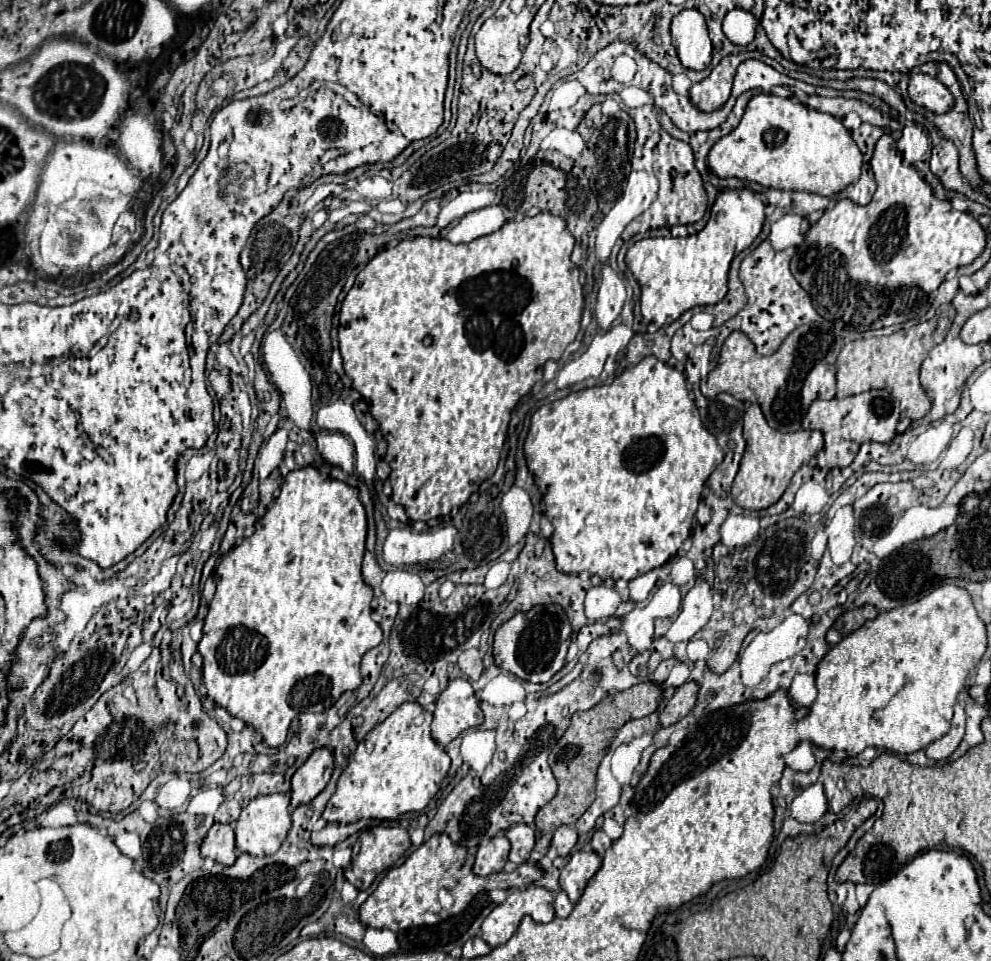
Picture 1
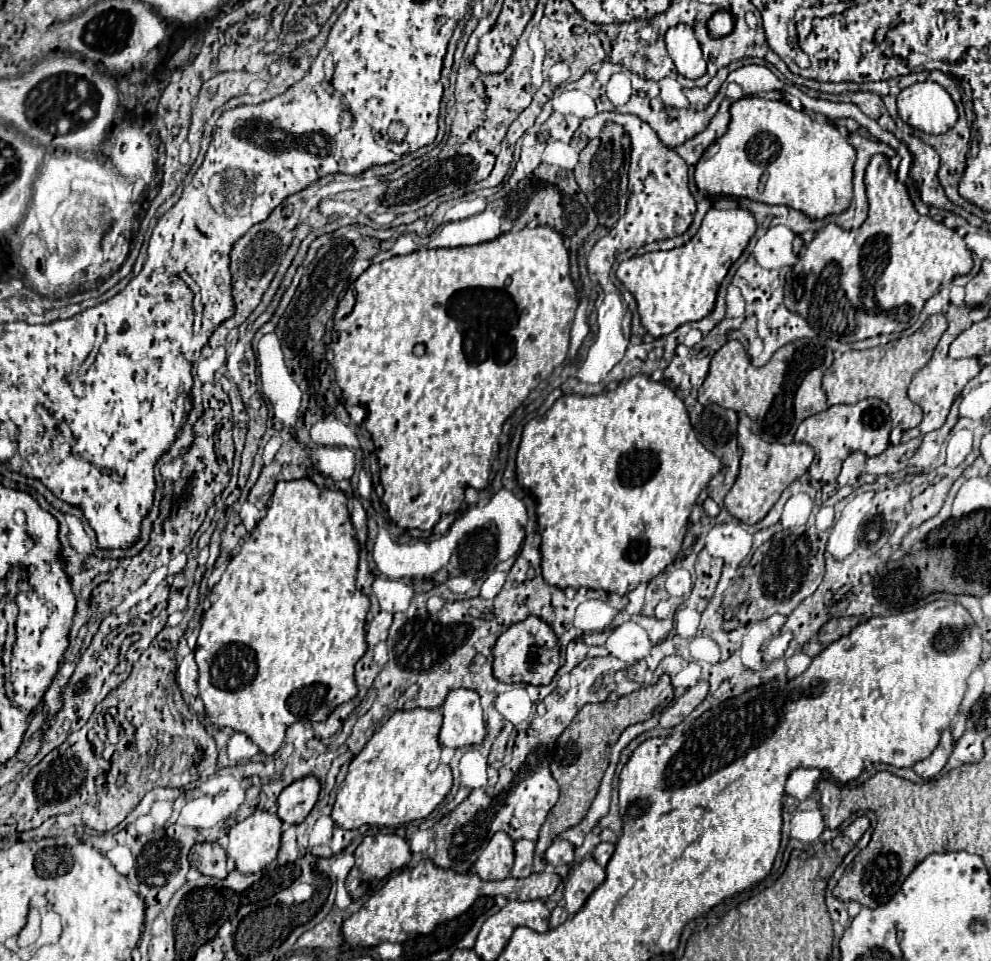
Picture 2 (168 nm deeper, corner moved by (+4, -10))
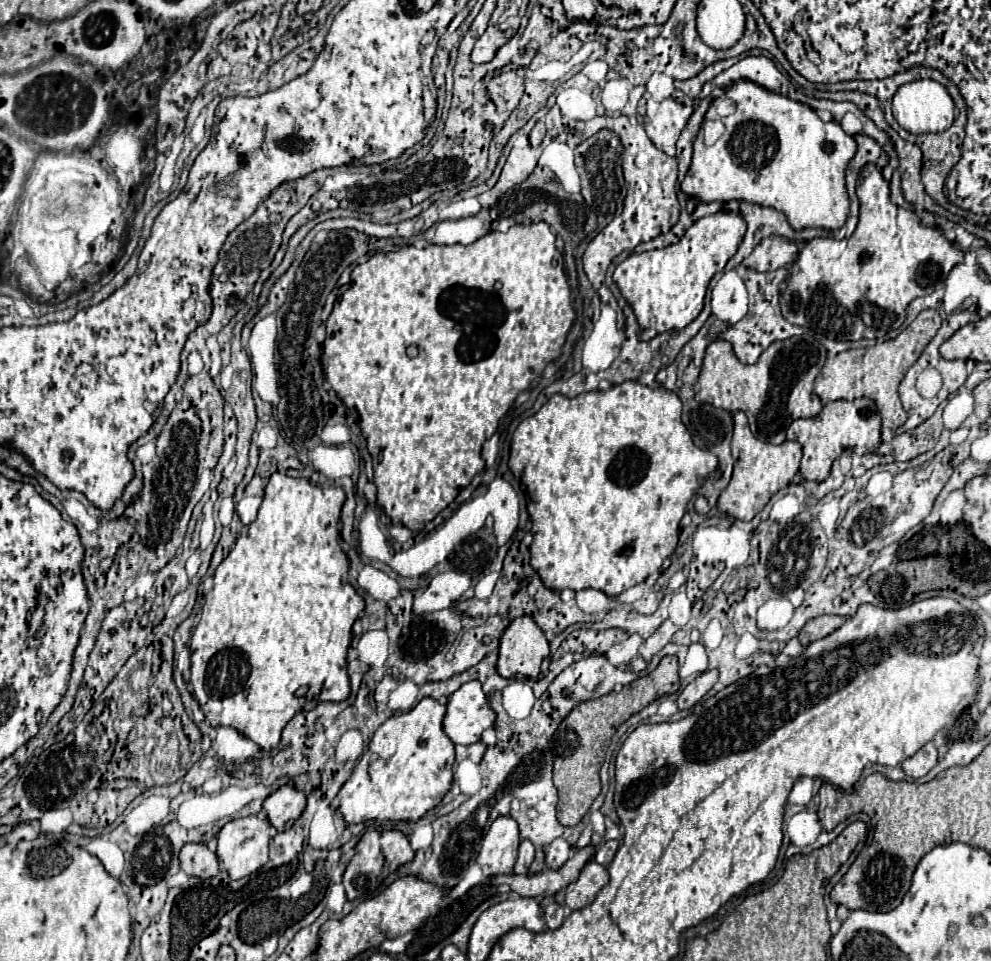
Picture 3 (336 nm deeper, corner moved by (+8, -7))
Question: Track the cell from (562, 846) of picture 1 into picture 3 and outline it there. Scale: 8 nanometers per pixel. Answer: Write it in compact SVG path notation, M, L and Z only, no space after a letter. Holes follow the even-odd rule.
M556 838L548 850L546 850L546 868L548 870L558 870L564 866L564 862L570 858L570 844L564 838Z

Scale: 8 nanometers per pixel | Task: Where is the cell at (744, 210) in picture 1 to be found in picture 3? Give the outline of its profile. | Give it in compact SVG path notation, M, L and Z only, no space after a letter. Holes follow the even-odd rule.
M716 212L696 220L680 242L642 254L630 254L614 270L614 282L630 308L634 306L640 328L652 328L658 334L688 326L704 306L708 284L716 272L736 254L746 234L746 222L734 212Z

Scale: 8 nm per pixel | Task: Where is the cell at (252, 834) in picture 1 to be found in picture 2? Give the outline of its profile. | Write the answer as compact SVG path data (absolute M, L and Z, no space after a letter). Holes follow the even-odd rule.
M254 811L250 817L230 829L226 853L236 861L236 869L240 873L250 875L276 859L280 835L282 821L276 813Z

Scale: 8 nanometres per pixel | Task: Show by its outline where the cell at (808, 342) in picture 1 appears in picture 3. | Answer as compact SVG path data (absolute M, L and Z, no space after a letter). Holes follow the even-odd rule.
M792 336L780 342L770 344L758 358L756 364L742 364L736 356L732 346L726 340L714 340L706 348L702 372L700 372L697 383L694 385L695 399L698 402L712 404L716 408L738 412L742 410L748 416L748 424L752 434L768 444L782 444L786 440L786 428L792 424L792 420L798 418L814 418L822 410L820 398L814 394L814 378L820 374L826 360L826 348L814 340L812 336Z

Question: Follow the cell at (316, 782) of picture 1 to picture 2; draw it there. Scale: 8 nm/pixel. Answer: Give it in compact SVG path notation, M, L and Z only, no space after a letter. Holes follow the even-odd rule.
M306 775L288 785L278 797L278 817L290 825L302 823L312 811L320 793L320 781L314 775Z

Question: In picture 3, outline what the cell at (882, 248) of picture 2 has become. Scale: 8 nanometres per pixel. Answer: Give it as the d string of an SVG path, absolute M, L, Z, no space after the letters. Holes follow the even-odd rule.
M866 164L866 168L862 168L856 194L860 200L860 220L852 238L814 238L806 242L790 268L786 290L780 296L782 316L790 324L810 328L830 340L882 338L888 330L900 328L906 318L906 306L918 296L932 294L934 280L948 276L948 272L964 258L962 250L948 242L936 228L922 226L912 210L904 210L890 202L888 182L882 178L876 164Z

